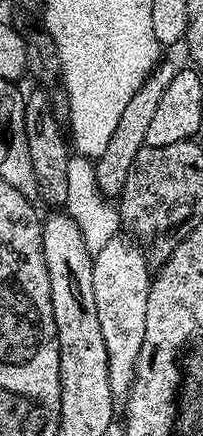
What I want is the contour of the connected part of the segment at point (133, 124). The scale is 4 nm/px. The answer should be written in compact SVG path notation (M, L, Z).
M158 61L157 67L147 76L147 80L131 96L127 108L119 115L119 124L111 140L107 140L107 149L95 159L95 176L99 180L99 188L105 193L105 197L113 200L123 192L123 184L127 184L127 172L131 172L131 164L135 164L135 156L145 147L145 134L149 130L151 120L155 117L155 111L159 105L163 92L167 92L167 84L175 80L179 66L178 63Z

